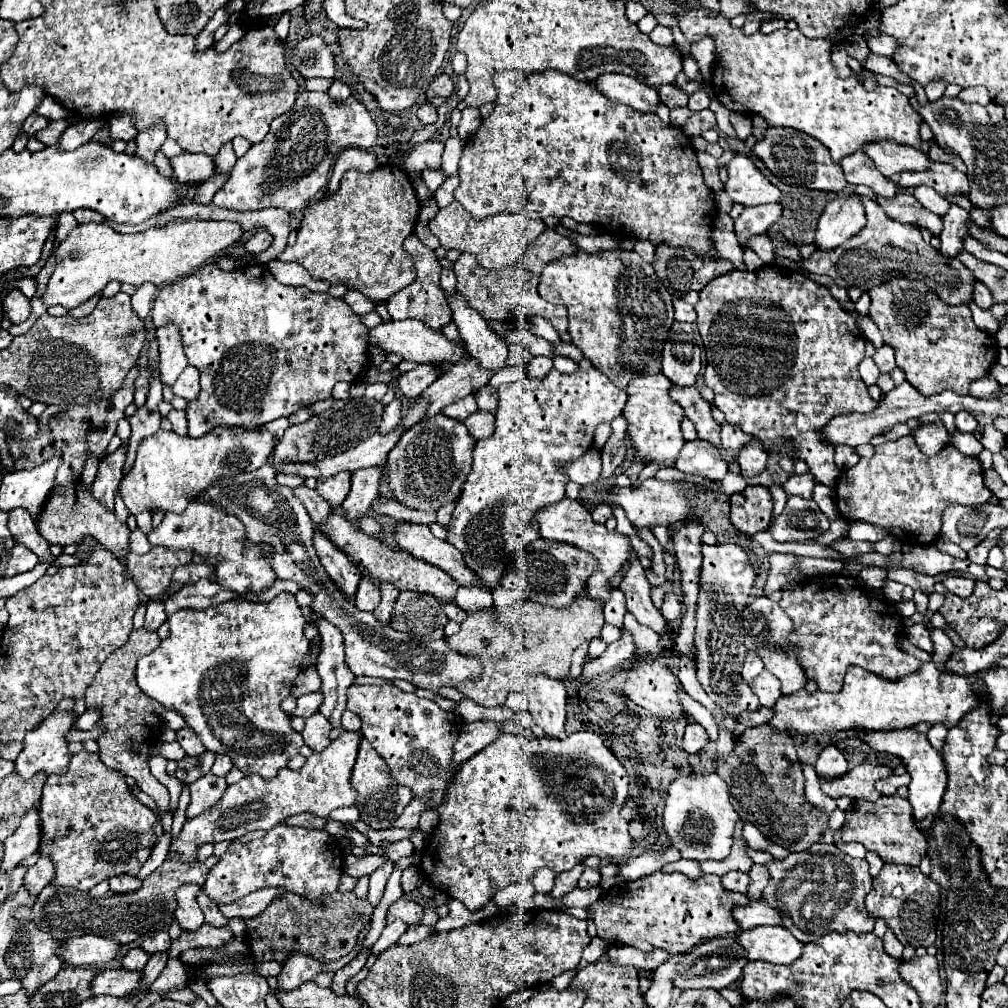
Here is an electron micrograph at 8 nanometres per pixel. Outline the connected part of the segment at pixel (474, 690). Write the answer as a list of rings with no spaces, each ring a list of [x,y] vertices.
[[[579,594],[579,600],[565,608],[549,608],[533,600],[515,602],[505,608],[489,608],[471,612],[461,630],[445,638],[447,646],[463,656],[479,658],[483,664],[481,678],[457,682],[455,688],[479,706],[501,706],[509,692],[525,688],[525,682],[535,674],[545,674],[555,680],[563,680],[571,666],[573,652],[587,640],[601,634],[603,606],[593,602],[589,594]]]

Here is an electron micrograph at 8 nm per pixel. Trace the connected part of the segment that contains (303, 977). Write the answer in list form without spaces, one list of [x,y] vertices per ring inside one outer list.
[[[293,954],[293,958],[289,958],[287,964],[283,964],[281,974],[277,976],[277,990],[295,990],[299,988],[303,982],[309,982],[313,978],[313,974],[319,974],[321,970],[339,970],[345,964],[349,964],[355,956],[349,954],[337,962],[313,962],[313,958],[305,958],[305,954]]]

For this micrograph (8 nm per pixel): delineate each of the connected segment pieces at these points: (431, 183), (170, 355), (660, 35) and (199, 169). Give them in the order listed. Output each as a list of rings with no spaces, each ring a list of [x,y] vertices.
[[[425,170],[421,176],[423,176],[423,182],[427,184],[427,188],[431,192],[435,192],[443,184],[443,180],[447,178],[443,172],[437,172],[437,170]]]
[[[165,326],[157,330],[159,342],[159,380],[163,386],[173,386],[183,368],[187,366],[187,358],[181,346],[181,336],[175,326]]]
[[[661,24],[655,26],[655,30],[649,34],[649,38],[655,44],[661,44],[661,46],[673,46],[673,32],[671,32],[671,28],[665,28]]]
[[[183,152],[183,154],[175,156],[175,158],[171,158],[171,166],[175,170],[175,178],[181,184],[207,182],[209,178],[213,178],[217,174],[213,158],[207,156],[207,154]]]

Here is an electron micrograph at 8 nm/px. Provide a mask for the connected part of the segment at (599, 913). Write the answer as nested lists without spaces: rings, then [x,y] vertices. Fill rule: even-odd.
[[[655,872],[639,878],[637,882],[621,884],[621,888],[607,890],[597,902],[589,906],[597,936],[615,944],[649,942],[669,954],[689,952],[705,940],[739,932],[731,912],[737,904],[745,904],[749,898],[739,892],[725,890],[717,874],[705,874],[699,880],[691,880],[681,872]]]

